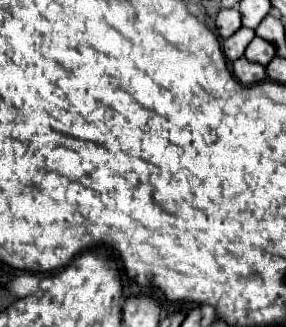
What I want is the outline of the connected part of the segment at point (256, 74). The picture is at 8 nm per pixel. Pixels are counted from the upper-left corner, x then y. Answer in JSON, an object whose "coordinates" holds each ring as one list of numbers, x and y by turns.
{"coordinates":[[239,58,237,62,233,62,233,72,239,78,239,82,245,84,245,86,255,84,255,82,261,82,261,80,267,78,265,66,255,64,255,62,249,62,247,58]]}

